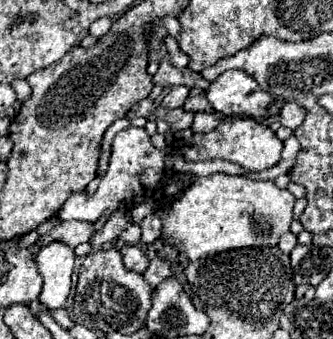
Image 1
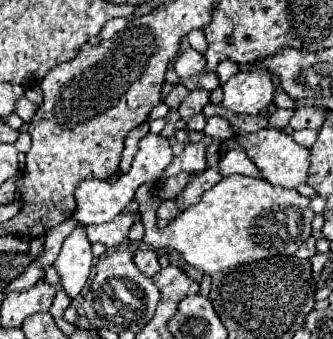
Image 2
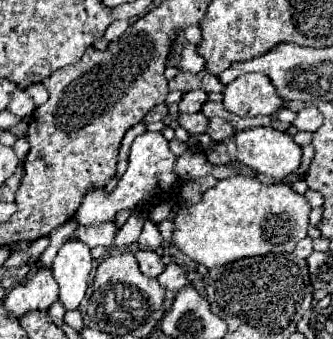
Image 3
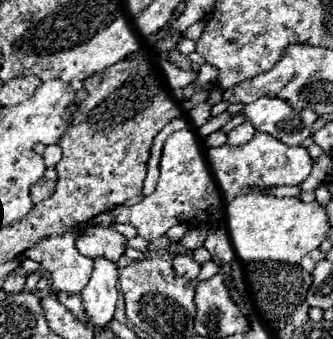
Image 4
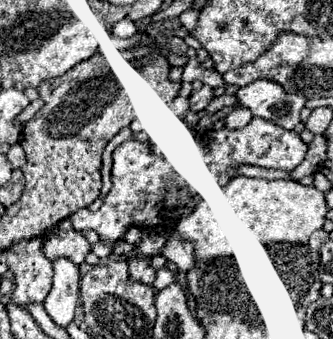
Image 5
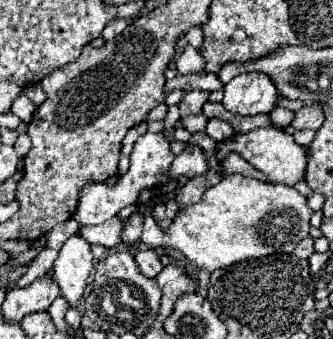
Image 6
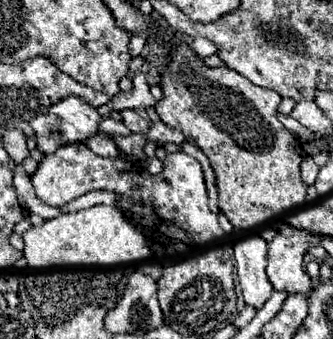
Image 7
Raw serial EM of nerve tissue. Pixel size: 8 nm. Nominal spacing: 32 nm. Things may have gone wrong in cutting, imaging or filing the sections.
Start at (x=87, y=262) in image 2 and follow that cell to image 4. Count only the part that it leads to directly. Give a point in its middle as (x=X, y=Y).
(x=100, y=299)

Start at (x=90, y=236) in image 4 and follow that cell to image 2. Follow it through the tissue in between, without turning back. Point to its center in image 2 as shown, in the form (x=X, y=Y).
(x=112, y=234)

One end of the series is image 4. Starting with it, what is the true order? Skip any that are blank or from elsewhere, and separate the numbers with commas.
4, 5, 7, 1, 3, 6, 2

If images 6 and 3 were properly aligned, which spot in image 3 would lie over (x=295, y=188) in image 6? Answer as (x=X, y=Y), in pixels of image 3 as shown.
(x=295, y=188)

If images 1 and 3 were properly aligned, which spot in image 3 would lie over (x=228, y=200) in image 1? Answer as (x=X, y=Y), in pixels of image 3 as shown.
(x=245, y=205)

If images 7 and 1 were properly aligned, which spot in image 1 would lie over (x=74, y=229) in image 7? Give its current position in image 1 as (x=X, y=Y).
(x=241, y=194)

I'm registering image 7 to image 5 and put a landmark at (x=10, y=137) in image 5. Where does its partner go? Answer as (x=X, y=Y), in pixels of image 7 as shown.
(x=312, y=150)

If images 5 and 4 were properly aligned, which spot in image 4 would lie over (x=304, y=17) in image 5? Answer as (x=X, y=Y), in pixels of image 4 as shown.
(x=318, y=29)

